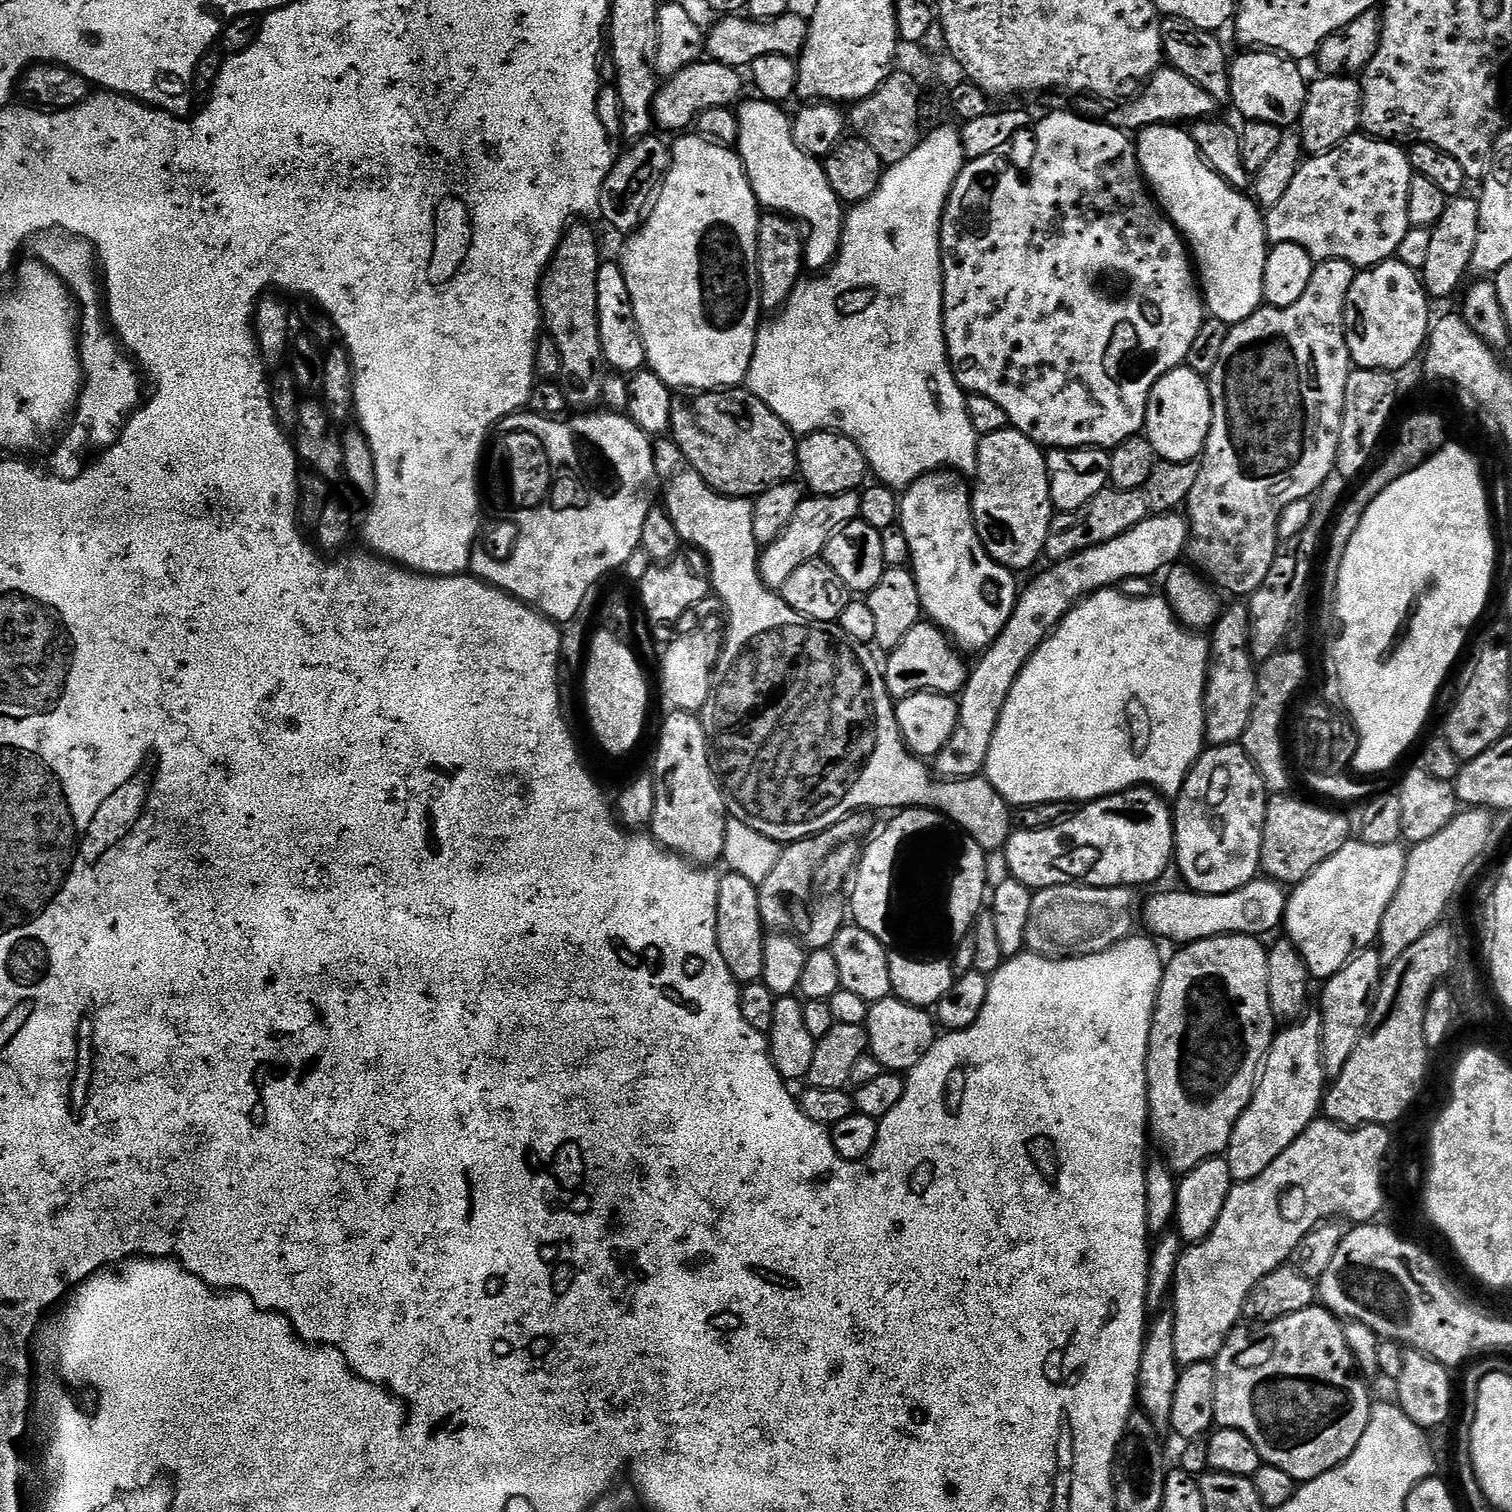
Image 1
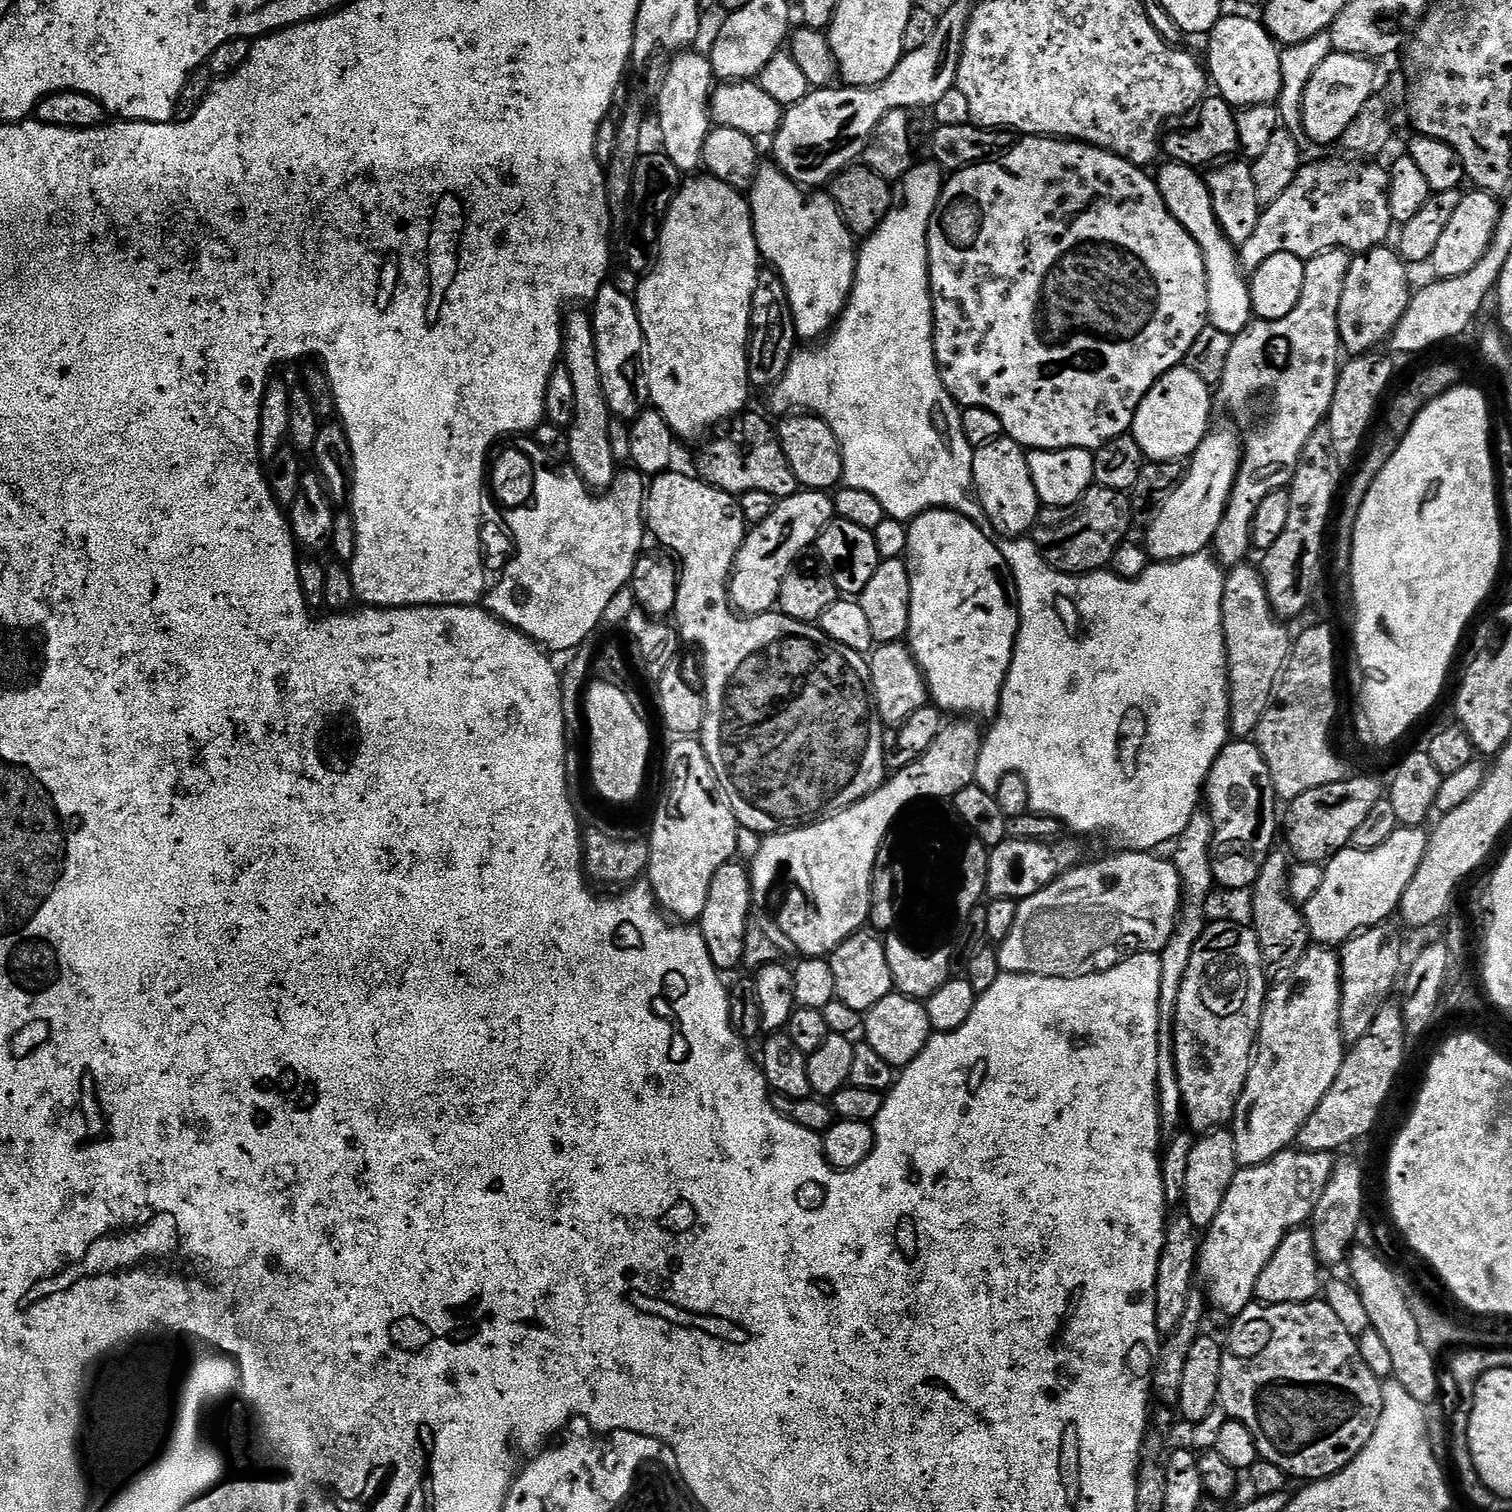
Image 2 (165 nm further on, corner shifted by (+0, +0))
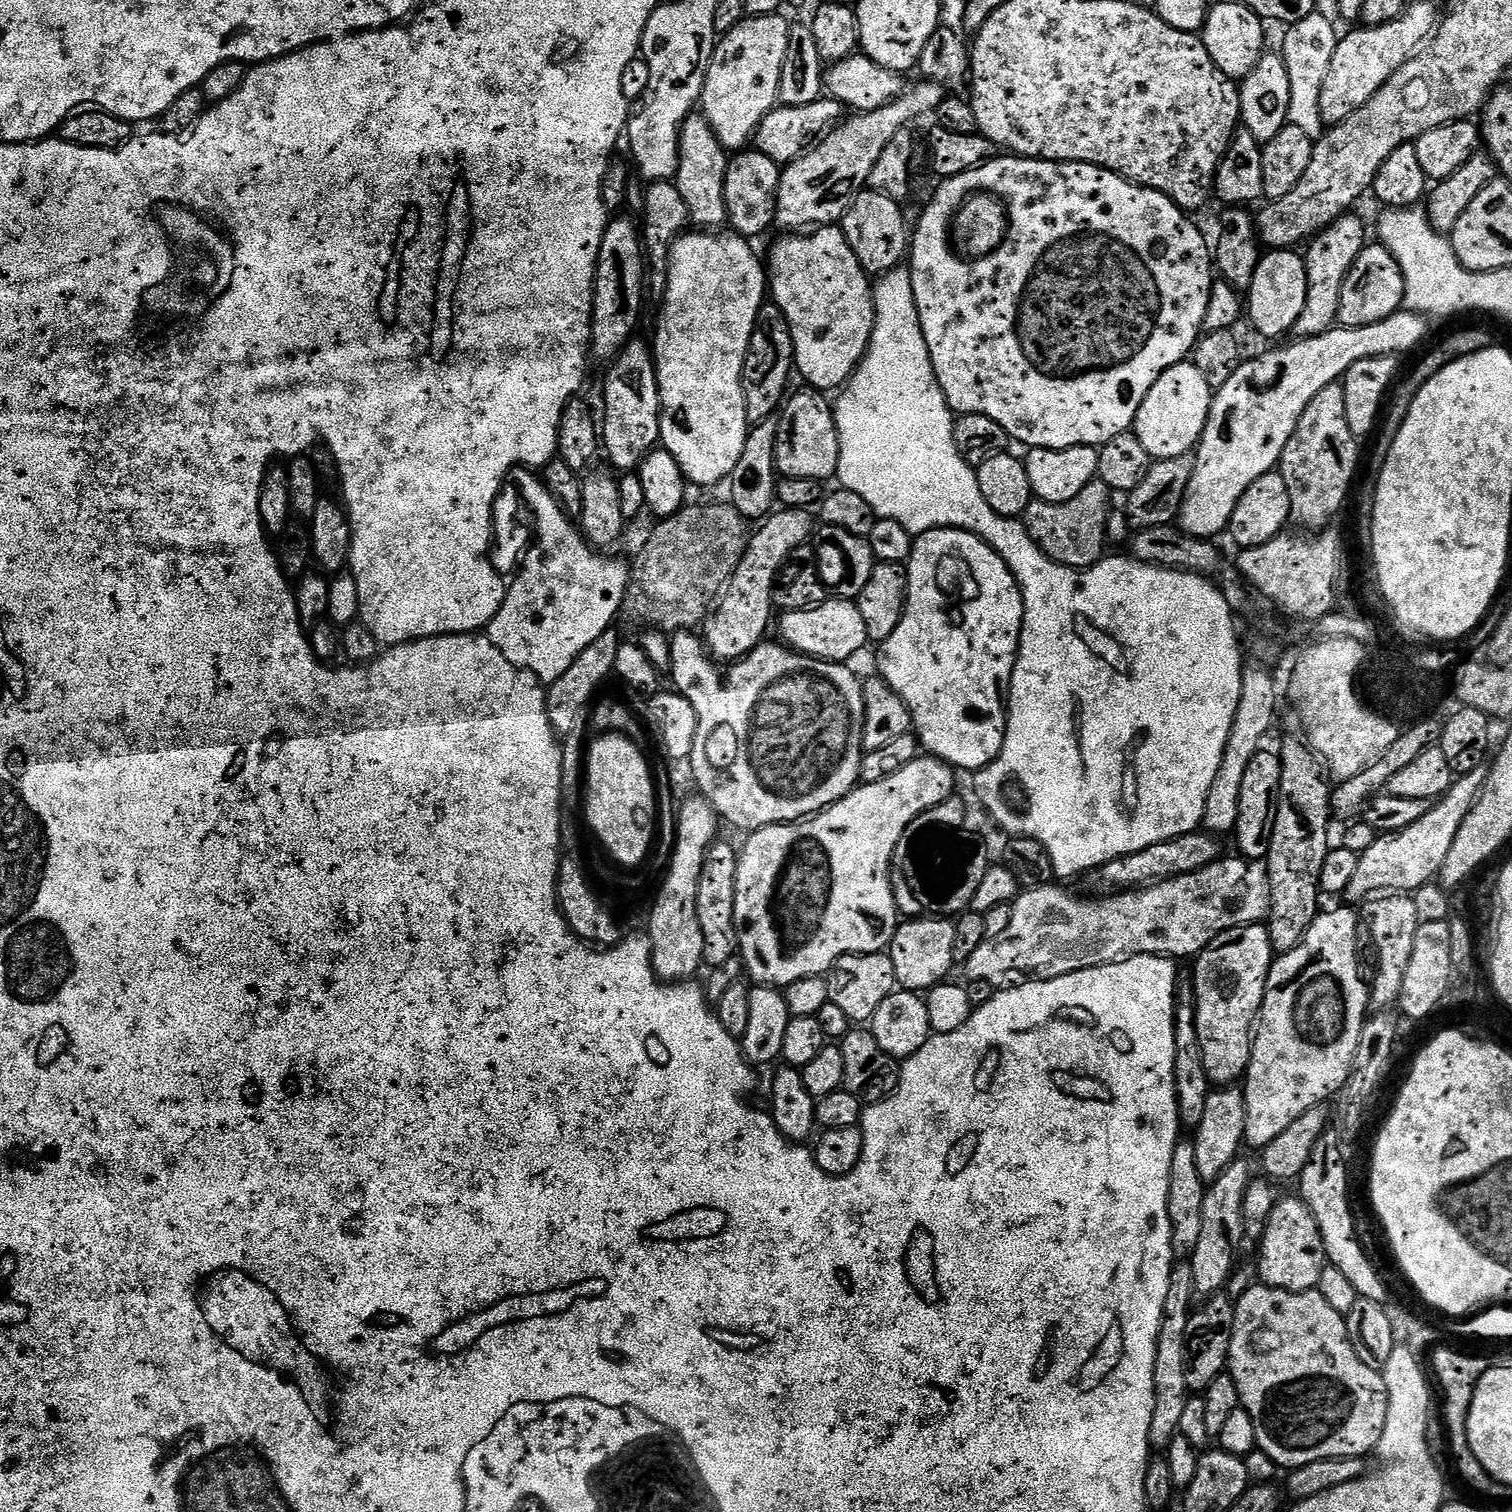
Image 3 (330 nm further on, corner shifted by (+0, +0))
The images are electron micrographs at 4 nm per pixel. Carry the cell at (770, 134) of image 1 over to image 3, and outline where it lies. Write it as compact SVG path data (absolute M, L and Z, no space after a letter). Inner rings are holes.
M820 226L807 234L784 234L773 246L766 268L770 273L771 299L780 307L790 326L796 355L794 368L798 376L800 372L809 389L825 394L831 393L831 388L843 388L864 358L876 317L869 273L865 272L858 258L854 258L854 250L850 250L850 242L846 242L843 227Z

